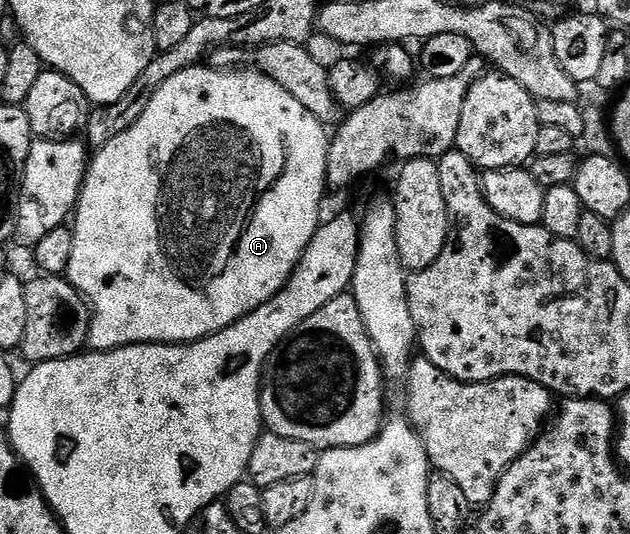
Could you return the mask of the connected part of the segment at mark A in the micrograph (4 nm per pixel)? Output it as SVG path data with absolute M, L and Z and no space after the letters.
M199 64L187 71L179 71L179 75L171 75L171 79L167 79L167 83L163 83L163 87L159 87L155 91L155 95L151 95L151 103L147 103L147 111L143 111L143 115L139 115L139 119L135 123L131 123L131 127L127 127L127 131L123 131L123 135L111 139L111 143L107 143L103 148L92 154L89 169L85 172L85 182L77 200L75 216L71 221L75 248L71 251L71 263L69 264L67 279L84 295L91 306L88 348L93 351L104 351L106 349L118 349L124 345L188 345L191 341L210 337L227 327L231 327L231 323L235 323L251 311L263 307L263 303L271 300L289 282L289 276L295 271L303 251L309 246L313 236L317 234L317 228L323 224L321 200L324 199L325 193L327 194L329 179L329 168L327 167L329 139L330 134L327 132L326 126L322 125L319 119L315 119L315 115L311 115L311 111L307 111L307 107L303 107L303 103L299 103L299 99L295 99L295 95L291 95L291 91L287 91L278 81L268 77L266 73L258 73L256 68L245 67L240 71L226 71Z

